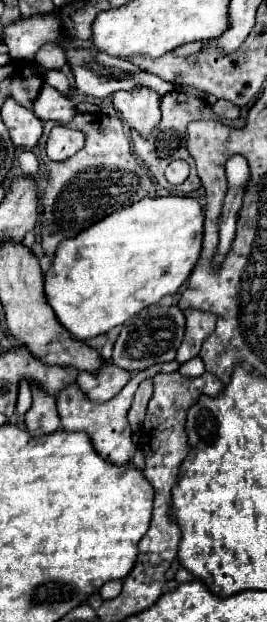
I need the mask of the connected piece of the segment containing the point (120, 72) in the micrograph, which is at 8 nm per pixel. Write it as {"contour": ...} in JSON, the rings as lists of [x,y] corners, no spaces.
{"contour":[[[63,38],[61,46],[67,52],[67,60],[69,60],[71,68],[73,68],[77,90],[83,92],[83,94],[89,94],[89,96],[95,96],[95,98],[105,98],[105,96],[109,96],[109,94],[113,94],[117,90],[131,92],[131,90],[135,90],[139,86],[145,86],[145,88],[155,90],[159,96],[163,96],[163,94],[169,94],[169,90],[175,88],[173,84],[167,84],[165,80],[153,76],[151,72],[137,70],[137,66],[133,62],[129,62],[129,60],[109,58],[109,54],[101,54],[101,52],[93,52],[93,50],[77,50],[73,46],[73,42],[69,42],[69,38]]]}

